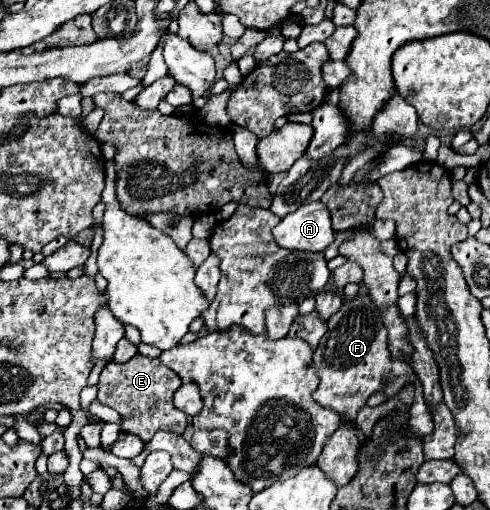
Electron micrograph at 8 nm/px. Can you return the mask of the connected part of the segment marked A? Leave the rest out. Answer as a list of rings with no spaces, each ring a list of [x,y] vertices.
[[[311,202],[281,218],[273,228],[273,236],[281,248],[323,252],[333,242],[335,232],[327,206],[323,202]]]

